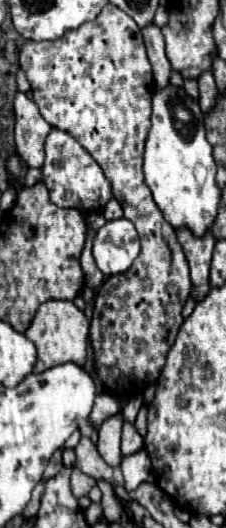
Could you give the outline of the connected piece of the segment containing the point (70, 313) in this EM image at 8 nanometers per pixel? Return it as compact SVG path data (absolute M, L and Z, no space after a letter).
M49 300L43 302L27 328L25 336L33 340L37 348L37 364L33 372L45 372L47 368L53 368L57 364L65 362L77 362L79 366L85 364L87 358L87 342L89 342L89 320L85 314L73 304L73 302L63 302L63 300Z

